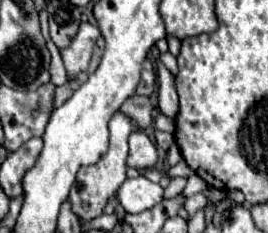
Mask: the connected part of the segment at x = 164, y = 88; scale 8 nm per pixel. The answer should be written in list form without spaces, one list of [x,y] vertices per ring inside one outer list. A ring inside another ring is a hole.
[[[153,47],[151,49],[155,63],[157,63],[157,75],[159,75],[159,109],[163,115],[167,117],[175,117],[177,109],[179,109],[179,99],[177,99],[177,91],[175,91],[175,79],[173,75],[165,69],[165,65],[159,59],[159,49]]]

